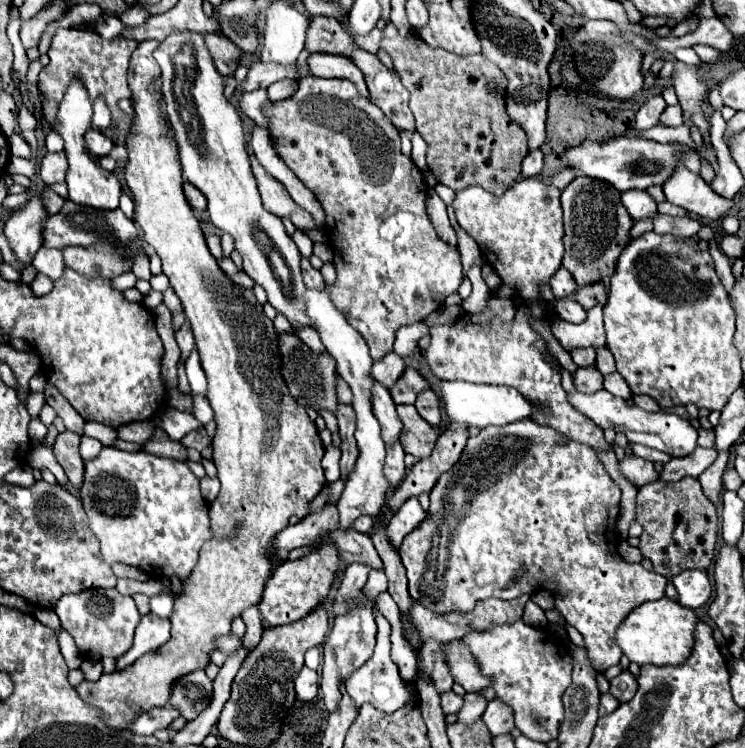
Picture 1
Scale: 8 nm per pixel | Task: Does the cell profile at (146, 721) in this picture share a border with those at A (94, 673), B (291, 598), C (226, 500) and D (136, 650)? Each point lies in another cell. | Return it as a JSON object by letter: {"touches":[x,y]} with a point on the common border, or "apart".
{"A":"apart","B":"apart","C":{"touches":[145,711]},"D":"apart"}

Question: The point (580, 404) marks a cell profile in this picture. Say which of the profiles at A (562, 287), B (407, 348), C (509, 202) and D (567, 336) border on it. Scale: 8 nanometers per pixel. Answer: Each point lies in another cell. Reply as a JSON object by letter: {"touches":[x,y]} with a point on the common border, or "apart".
{"A":"apart","B":"apart","C":{"touches":[582,414]},"D":"apart"}

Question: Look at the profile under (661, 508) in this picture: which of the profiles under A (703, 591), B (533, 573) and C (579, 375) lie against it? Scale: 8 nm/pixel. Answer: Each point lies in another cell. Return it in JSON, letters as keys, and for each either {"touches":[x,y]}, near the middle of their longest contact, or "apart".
{"A":{"touches":[689,568]},"B":{"touches":[660,574]},"C":"apart"}

